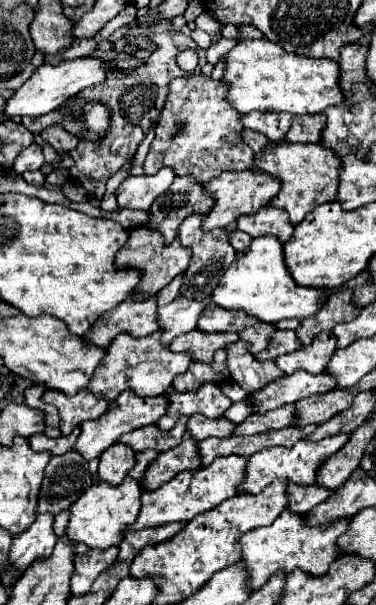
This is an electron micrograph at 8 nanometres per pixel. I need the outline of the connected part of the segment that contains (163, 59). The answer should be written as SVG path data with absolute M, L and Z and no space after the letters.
M158 20L152 26L132 28L130 36L144 36L144 38L152 40L156 46L160 46L160 44L168 46L168 42L170 44L176 42L178 48L156 48L142 66L128 68L128 70L110 70L106 74L106 82L90 86L80 94L80 98L84 98L86 102L100 102L112 110L112 120L110 120L110 126L106 130L106 136L96 140L96 142L80 140L78 146L72 150L74 166L68 172L72 174L72 178L76 182L80 180L80 184L88 190L88 194L92 198L102 198L108 178L114 176L124 166L124 162L136 154L136 148L146 138L148 130L158 120L160 110L164 108L164 102L168 96L168 84L172 82L172 78L186 74L178 68L178 64L174 60L176 54L180 50L186 50L186 48L194 48L198 52L200 64L196 66L194 74L200 74L202 66L206 64L206 52L202 48L198 48L190 36L182 34L180 30L174 30L170 20Z

